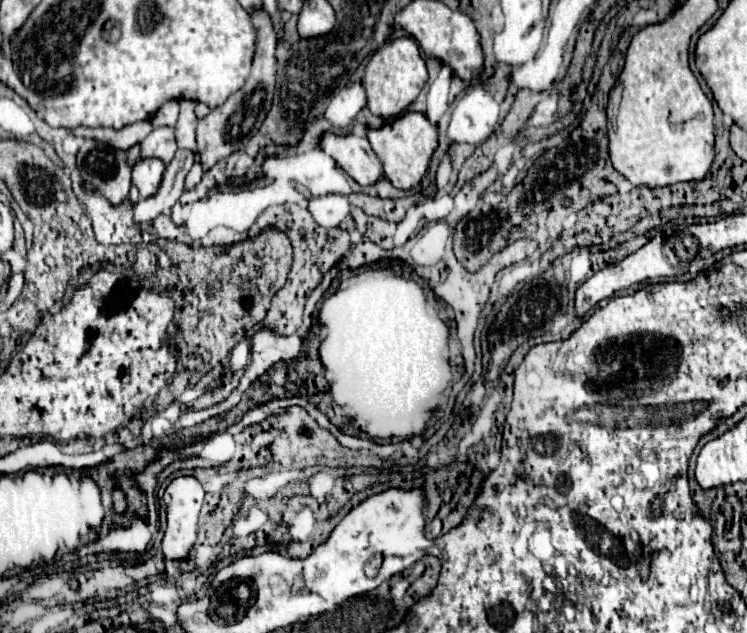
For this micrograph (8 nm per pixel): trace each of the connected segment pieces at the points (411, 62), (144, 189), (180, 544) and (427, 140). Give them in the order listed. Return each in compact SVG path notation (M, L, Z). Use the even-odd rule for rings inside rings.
M396 38L384 44L380 50L376 50L366 66L364 90L368 96L368 108L374 116L380 116L384 120L396 118L398 114L406 112L406 108L418 98L426 82L428 82L428 70L420 56L420 48L416 40Z
M138 160L132 170L132 182L140 190L140 198L150 198L160 188L166 166L160 160Z
M192 476L176 478L166 494L168 528L162 540L162 554L166 560L188 560L196 540L196 522L204 500L204 488Z
M406 112L398 116L394 122L384 124L378 130L368 130L368 140L382 160L384 176L402 190L410 190L420 184L424 174L430 168L432 154L438 148L438 128L428 122L428 118L420 112Z

